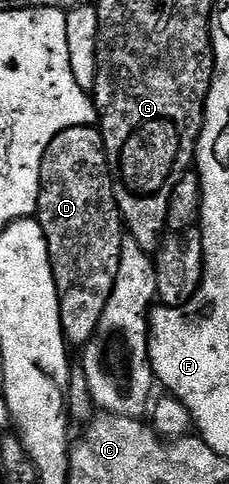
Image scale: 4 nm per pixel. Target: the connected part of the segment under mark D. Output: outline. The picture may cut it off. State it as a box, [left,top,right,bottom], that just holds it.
[37,126,125,346]

